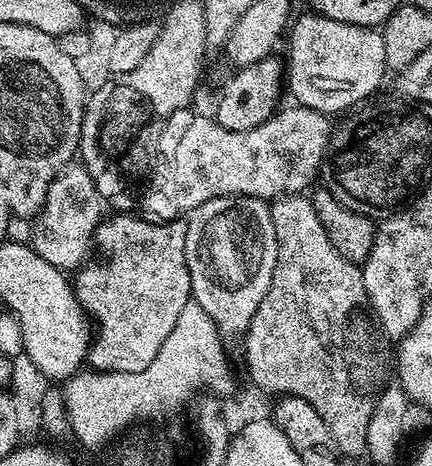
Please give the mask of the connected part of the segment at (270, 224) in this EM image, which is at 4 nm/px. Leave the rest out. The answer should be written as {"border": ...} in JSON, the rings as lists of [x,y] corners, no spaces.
{"border":[[[223,195],[192,208],[186,222],[186,269],[190,273],[192,299],[216,322],[225,340],[243,336],[254,313],[258,313],[258,305],[262,305],[262,297],[266,297],[266,289],[270,289],[270,277],[274,277],[274,265],[278,261],[272,208],[263,199]]]}

